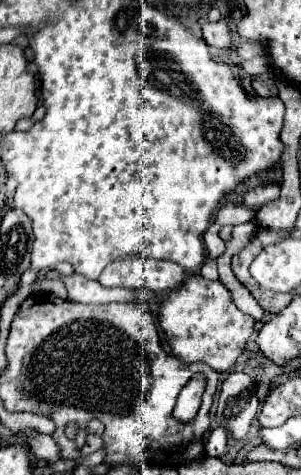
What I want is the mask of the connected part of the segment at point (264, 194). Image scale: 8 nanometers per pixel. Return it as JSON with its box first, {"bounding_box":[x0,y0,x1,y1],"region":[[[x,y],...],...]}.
{"bounding_box":[245,186,279,212],"region":[[[267,186],[267,188],[257,188],[257,190],[249,190],[245,194],[245,206],[253,212],[257,212],[259,208],[263,208],[263,204],[267,202],[275,202],[275,198],[279,198],[279,186]]]}

